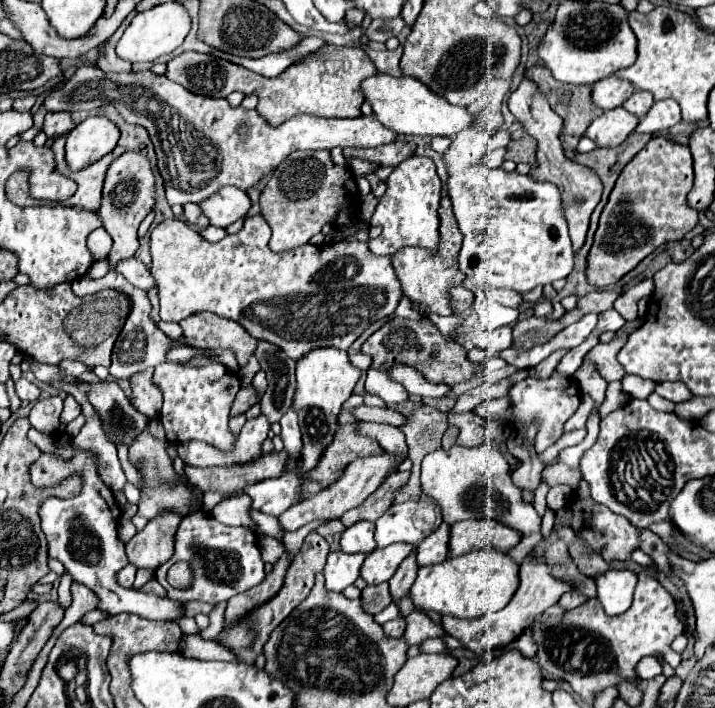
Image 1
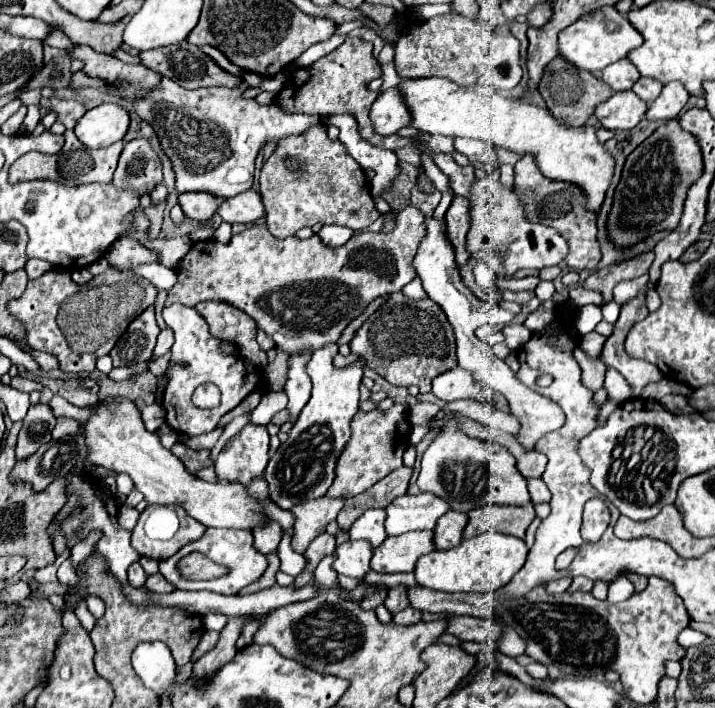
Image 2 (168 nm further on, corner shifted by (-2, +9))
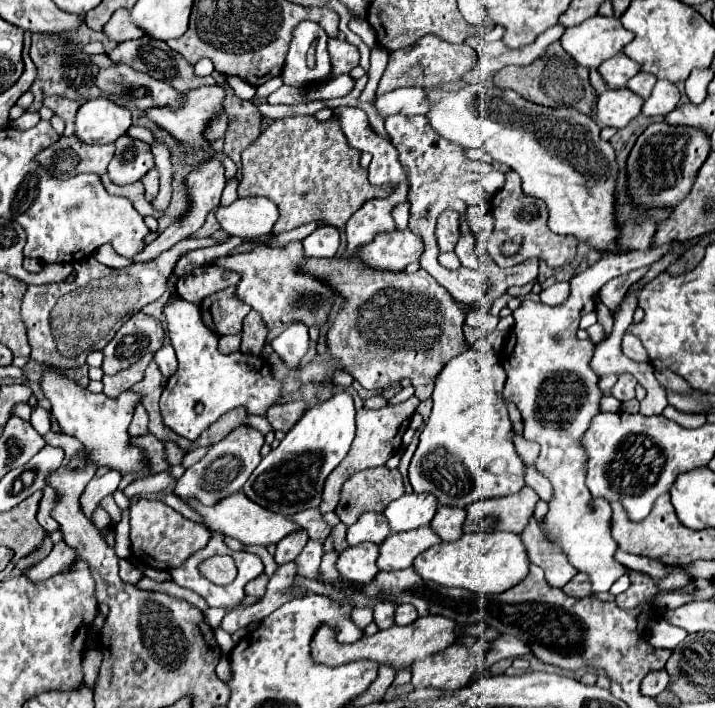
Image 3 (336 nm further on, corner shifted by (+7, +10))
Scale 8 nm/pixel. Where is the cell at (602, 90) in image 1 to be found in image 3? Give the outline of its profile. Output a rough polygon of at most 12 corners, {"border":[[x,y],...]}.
{"border":[[625,53],[603,61],[597,71],[607,87],[625,87],[639,65]]}

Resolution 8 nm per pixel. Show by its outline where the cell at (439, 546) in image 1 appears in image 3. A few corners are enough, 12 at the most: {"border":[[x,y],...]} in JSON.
{"border":[[439,507],[431,529],[441,541],[457,541],[465,509]]}

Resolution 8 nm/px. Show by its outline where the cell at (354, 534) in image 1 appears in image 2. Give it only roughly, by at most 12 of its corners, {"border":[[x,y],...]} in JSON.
{"border":[[366,510],[350,528],[350,540],[374,548],[388,538],[386,510]]}

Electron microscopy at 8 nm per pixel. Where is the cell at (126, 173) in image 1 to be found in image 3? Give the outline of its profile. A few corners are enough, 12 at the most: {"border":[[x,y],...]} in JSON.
{"border":[[123,135],[107,175],[117,185],[155,167],[151,145]]}

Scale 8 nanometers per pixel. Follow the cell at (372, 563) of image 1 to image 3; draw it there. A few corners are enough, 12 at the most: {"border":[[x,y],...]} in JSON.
{"border":[[431,527],[391,533],[379,545],[379,571],[407,569],[441,543]]}

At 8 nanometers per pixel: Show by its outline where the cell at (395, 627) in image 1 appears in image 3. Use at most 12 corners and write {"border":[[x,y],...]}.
{"border":[[407,603],[397,605],[395,623],[409,625],[417,611]]}

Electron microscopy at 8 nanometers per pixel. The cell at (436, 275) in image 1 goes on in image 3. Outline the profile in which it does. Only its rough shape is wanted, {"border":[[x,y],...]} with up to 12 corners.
{"border":[[445,209],[437,219],[441,251],[459,239],[459,213]]}

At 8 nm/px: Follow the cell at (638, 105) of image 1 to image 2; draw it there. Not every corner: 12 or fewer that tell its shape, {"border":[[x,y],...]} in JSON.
{"border":[[640,78],[632,88],[644,102],[654,102],[662,84]]}

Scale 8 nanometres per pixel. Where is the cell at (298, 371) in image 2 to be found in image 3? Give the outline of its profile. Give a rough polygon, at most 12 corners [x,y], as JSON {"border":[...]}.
{"border":[[303,323],[289,325],[271,347],[287,369],[309,349]]}

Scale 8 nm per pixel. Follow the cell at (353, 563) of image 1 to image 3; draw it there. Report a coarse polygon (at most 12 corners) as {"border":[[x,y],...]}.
{"border":[[375,543],[339,553],[335,567],[343,579],[371,583],[379,573]]}

